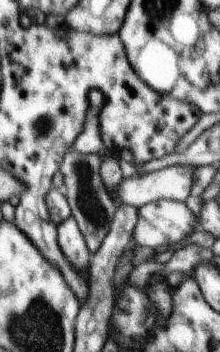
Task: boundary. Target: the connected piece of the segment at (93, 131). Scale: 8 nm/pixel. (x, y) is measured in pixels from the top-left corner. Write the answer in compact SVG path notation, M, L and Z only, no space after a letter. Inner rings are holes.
M97 90L89 93L89 109L85 117L83 131L75 138L73 149L83 155L101 154L105 151L99 135L99 114L103 104L103 94Z

